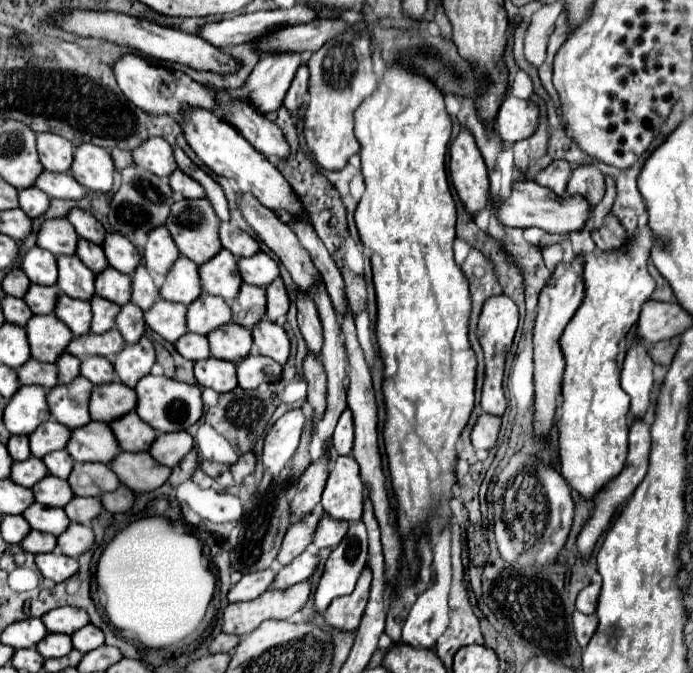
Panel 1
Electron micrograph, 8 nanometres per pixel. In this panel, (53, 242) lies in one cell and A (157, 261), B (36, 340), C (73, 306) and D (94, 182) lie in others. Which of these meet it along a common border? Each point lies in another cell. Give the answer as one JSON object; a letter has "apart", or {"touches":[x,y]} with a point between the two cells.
{"A":"apart","B":"apart","C":"apart","D":"apart"}

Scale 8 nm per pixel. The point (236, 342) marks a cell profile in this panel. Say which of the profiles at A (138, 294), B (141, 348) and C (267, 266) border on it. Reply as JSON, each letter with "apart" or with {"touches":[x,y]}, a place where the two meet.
{"A":"apart","B":"apart","C":"apart"}

